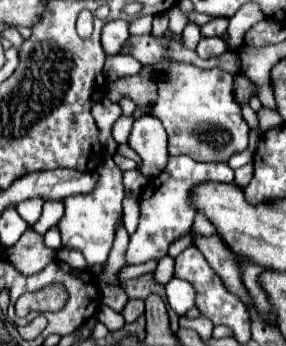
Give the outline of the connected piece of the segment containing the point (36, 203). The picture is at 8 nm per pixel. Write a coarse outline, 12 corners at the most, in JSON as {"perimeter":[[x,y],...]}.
{"perimeter":[[42,198],[22,200],[16,208],[28,224],[42,214]]}

